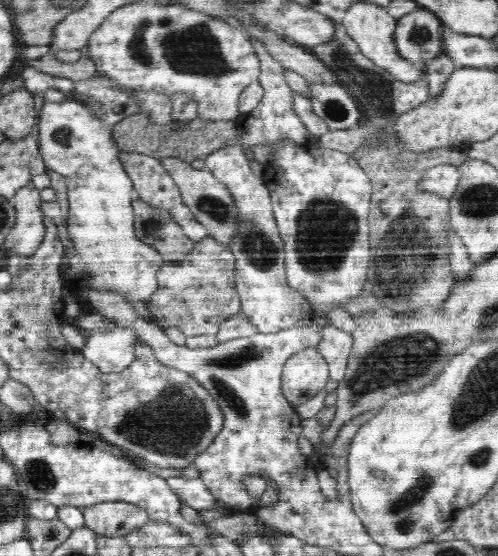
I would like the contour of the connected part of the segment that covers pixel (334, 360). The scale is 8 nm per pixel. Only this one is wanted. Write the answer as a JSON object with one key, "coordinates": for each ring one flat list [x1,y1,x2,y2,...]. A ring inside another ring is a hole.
{"coordinates":[[331,324,321,328,320,331,322,339,317,344,317,349,328,363,329,378,338,384,346,372,346,361,352,348,352,335]]}

